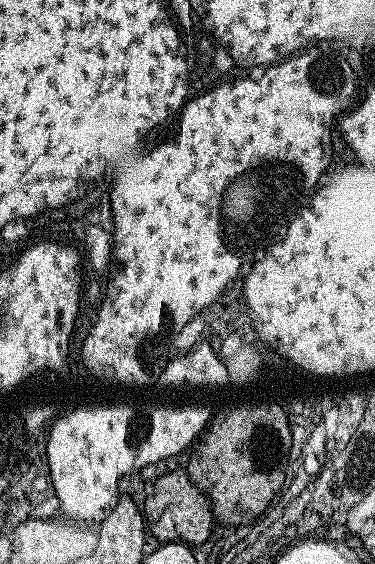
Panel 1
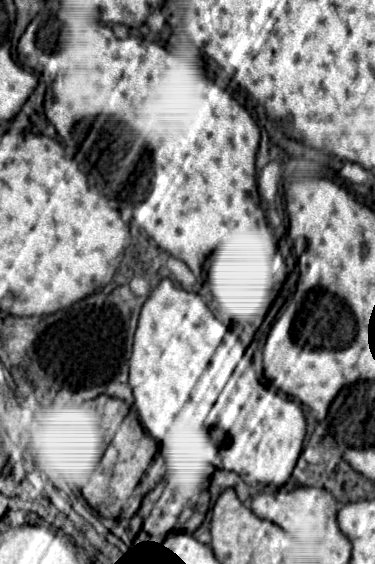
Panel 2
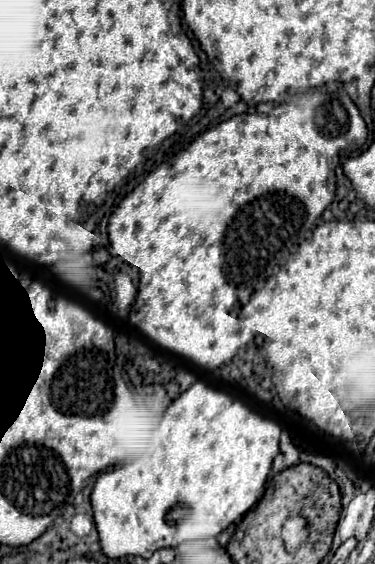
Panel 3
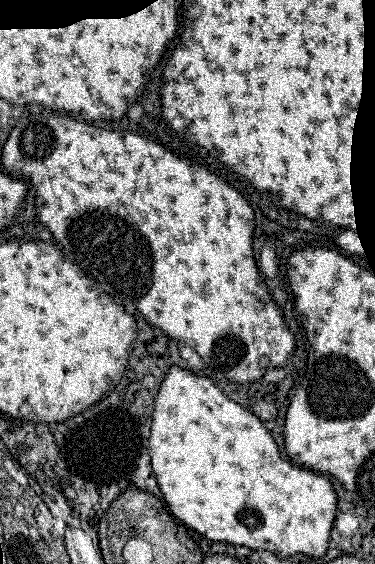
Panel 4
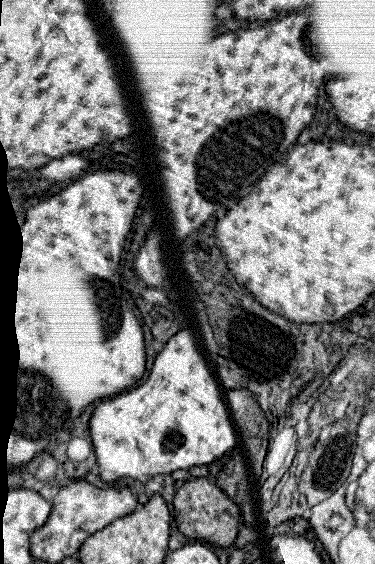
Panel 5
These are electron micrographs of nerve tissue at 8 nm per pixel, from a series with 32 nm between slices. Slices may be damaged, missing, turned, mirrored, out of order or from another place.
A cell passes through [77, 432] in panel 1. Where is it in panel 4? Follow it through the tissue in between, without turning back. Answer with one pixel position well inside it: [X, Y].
[219, 470]

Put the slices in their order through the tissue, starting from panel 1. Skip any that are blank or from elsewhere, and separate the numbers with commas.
1, 2, 3, 4, 5

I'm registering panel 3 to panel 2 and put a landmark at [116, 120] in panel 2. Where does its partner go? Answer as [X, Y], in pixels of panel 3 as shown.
[265, 196]

